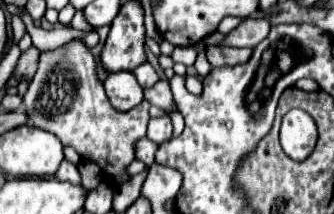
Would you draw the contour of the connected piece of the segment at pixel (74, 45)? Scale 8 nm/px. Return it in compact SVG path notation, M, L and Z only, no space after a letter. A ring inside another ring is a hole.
M72 39L58 49L40 51L38 71L22 99L30 125L54 133L62 145L74 147L82 159L94 161L104 173L102 177L114 185L122 185L130 179L126 169L136 157L136 141L146 137L150 103L142 99L142 103L130 111L116 111L98 79L96 57L84 41Z

